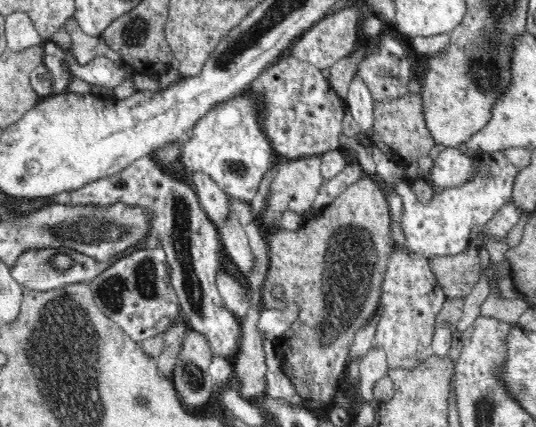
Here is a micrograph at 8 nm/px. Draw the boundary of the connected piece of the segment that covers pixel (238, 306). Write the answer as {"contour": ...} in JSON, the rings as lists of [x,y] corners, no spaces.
{"contour":[[[222,269],[217,270],[216,286],[221,294],[222,300],[227,302],[227,309],[240,321],[248,314],[251,300],[246,288],[232,275]]]}

